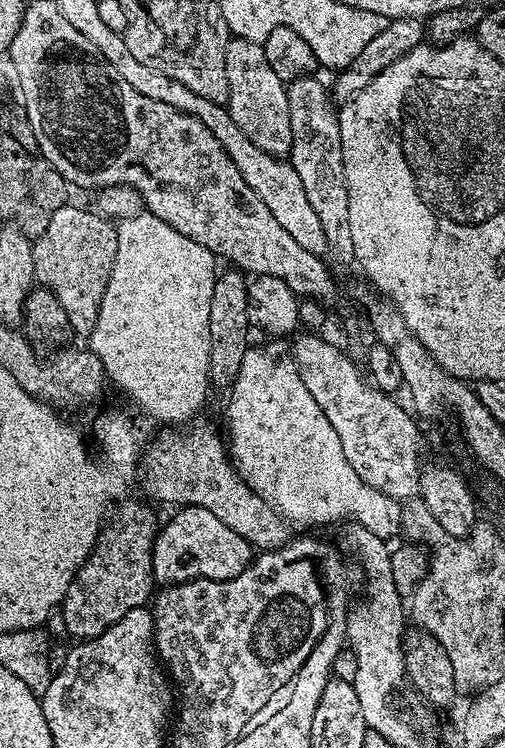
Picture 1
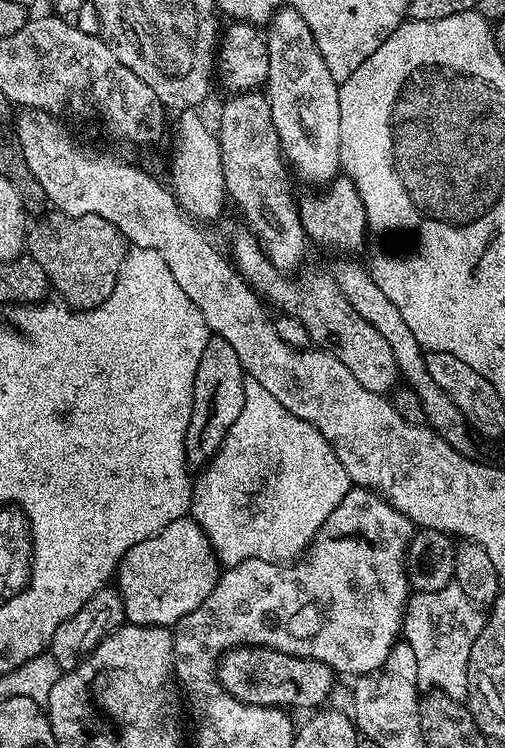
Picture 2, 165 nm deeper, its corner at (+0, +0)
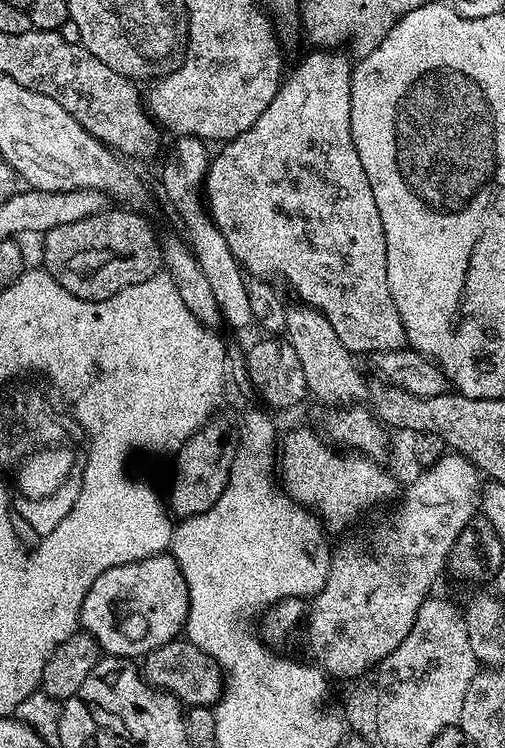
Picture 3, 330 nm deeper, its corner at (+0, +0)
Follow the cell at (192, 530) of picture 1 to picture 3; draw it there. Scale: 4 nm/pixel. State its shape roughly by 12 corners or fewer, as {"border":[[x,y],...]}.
{"border":[[171,554],[98,574],[78,624],[108,656],[143,658],[183,633]]}

